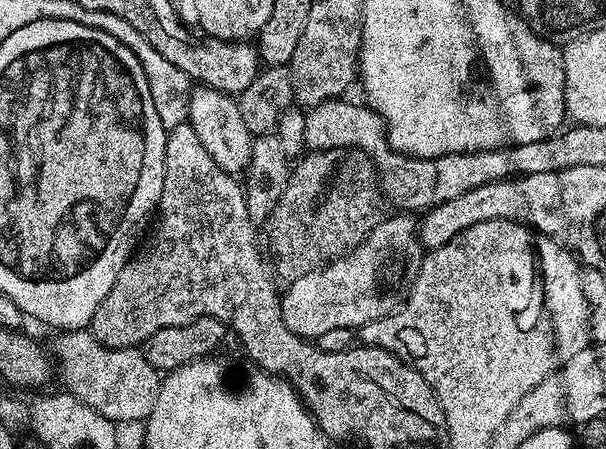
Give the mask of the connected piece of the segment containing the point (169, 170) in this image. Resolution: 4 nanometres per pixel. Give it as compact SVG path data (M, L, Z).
M188 123L168 130L165 135L160 217L157 230L148 234L149 242L147 237L129 258L129 262L119 271L111 291L107 291L103 303L99 303L95 311L91 331L99 343L112 349L141 347L147 338L155 335L155 331L163 331L163 327L186 325L200 317L214 317L226 322L236 334L241 330L241 321L245 321L245 317L253 317L253 313L261 313L261 309L281 313L278 286L271 276L266 258L263 253L261 258L257 250L259 233L253 230L256 229L255 223L247 215L244 188L234 174L223 171L219 163L207 155L199 135L195 135Z

